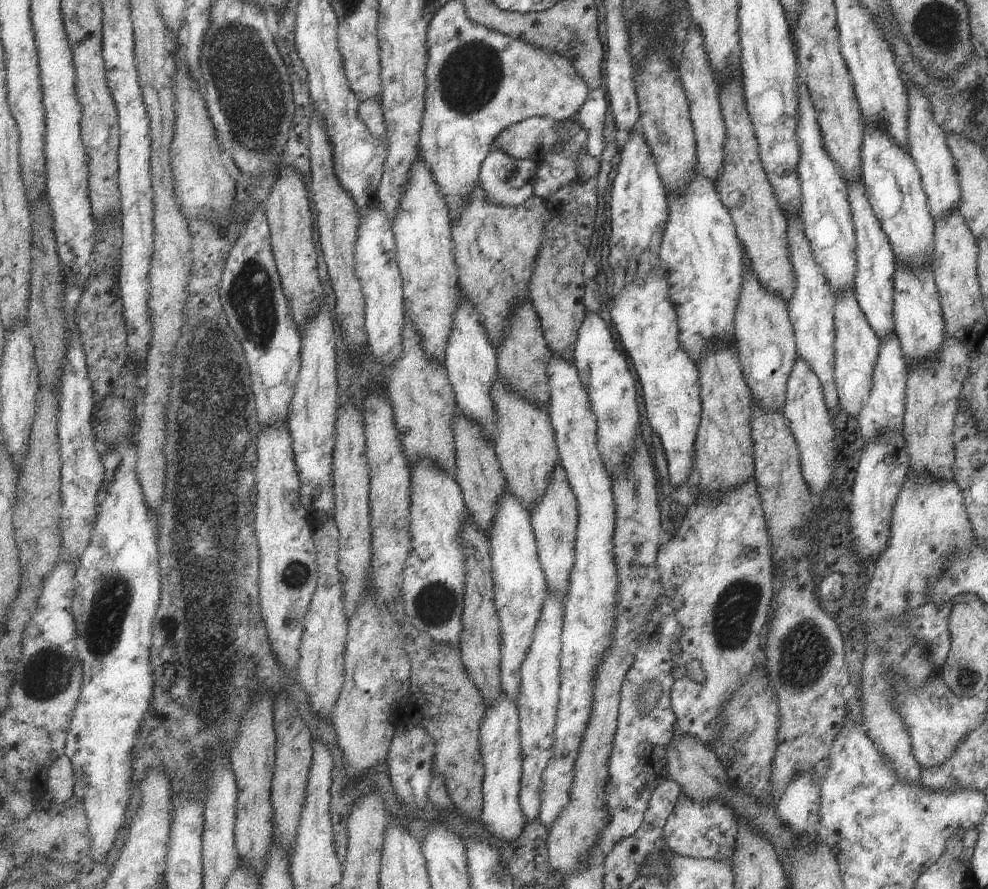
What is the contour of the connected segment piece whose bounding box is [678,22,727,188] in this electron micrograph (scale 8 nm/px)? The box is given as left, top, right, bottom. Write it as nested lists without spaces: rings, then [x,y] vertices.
[[[692,22],[689,25],[689,38],[685,45],[684,59],[679,64],[678,70],[688,94],[689,114],[692,129],[695,131],[695,170],[708,179],[715,188],[716,180],[721,176],[723,170],[724,142],[727,140],[727,133],[724,130],[723,113],[720,110],[717,79],[713,76],[709,58],[704,50],[703,34],[701,34],[700,28],[695,27]]]

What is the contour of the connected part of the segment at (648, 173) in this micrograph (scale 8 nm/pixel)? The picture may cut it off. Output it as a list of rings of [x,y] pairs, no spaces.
[[[636,128],[635,131],[631,131],[629,142],[622,151],[620,162],[621,164],[618,166],[617,176],[613,181],[610,192],[612,235],[609,242],[609,264],[615,270],[618,270],[618,267],[621,266],[625,271],[627,266],[629,266],[629,259],[637,263],[647,250],[651,250],[651,242],[653,242],[655,236],[663,238],[669,222],[670,206],[668,190],[665,188],[659,168],[656,165],[656,158],[653,156],[652,150],[644,139],[641,130]]]

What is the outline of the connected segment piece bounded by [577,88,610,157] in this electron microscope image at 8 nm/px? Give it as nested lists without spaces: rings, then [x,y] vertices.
[[[604,88],[591,90],[588,100],[580,110],[577,119],[588,132],[588,154],[599,157],[605,150],[605,114],[609,110],[610,101],[605,98]]]

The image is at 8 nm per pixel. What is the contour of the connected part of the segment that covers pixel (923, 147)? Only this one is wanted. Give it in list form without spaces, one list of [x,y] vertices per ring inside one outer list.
[[[905,87],[908,96],[906,131],[908,132],[908,155],[920,176],[922,189],[927,199],[929,214],[937,221],[952,211],[958,210],[960,188],[950,150],[945,142],[945,132],[933,123],[929,112],[930,102],[920,87]]]

